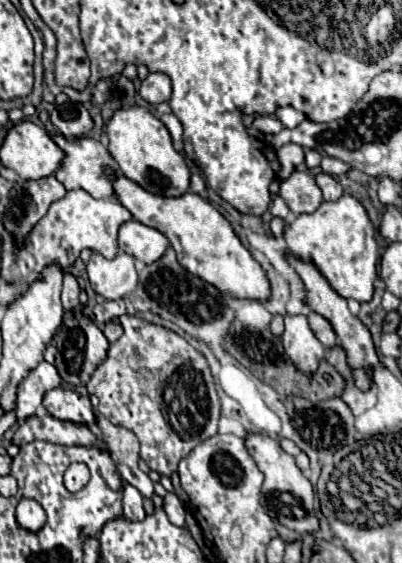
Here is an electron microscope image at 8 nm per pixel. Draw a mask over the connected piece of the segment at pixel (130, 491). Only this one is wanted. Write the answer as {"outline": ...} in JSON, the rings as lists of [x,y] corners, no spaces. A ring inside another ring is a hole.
{"outline":[[[124,484],[124,516],[130,520],[130,522],[142,522],[146,518],[146,512],[142,508],[142,494],[130,486],[130,484]]]}

